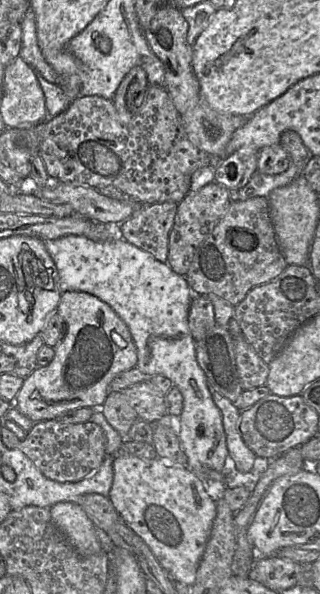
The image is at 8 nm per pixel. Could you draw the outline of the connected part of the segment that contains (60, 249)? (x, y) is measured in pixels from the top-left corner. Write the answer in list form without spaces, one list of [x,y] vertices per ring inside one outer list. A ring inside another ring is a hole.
[[[67,235],[58,239],[47,240],[44,242],[46,250],[48,251],[56,265],[59,274],[59,288],[61,293],[67,291],[81,291],[92,294],[100,300],[102,300],[103,302],[107,303],[116,312],[116,314],[125,322],[131,333],[132,339],[137,350],[138,361],[136,368],[138,368],[142,373],[146,374],[147,376],[163,375],[167,377],[171,380],[174,387],[178,388],[178,390],[181,392],[183,396],[183,410],[180,416],[177,419],[174,419],[174,425],[176,427],[179,440],[181,442],[181,447],[187,457],[186,466],[193,470],[195,473],[201,473],[208,468],[214,469],[219,472],[227,471],[230,462],[229,453],[226,445],[226,435],[222,424],[222,414],[212,399],[206,375],[197,362],[195,351],[196,342],[194,341],[188,326],[189,309],[194,294],[192,293],[186,278],[175,273],[170,268],[168,263],[158,261],[152,254],[134,246],[133,244],[127,242],[124,239],[112,239],[104,242],[96,242],[84,236]]]

